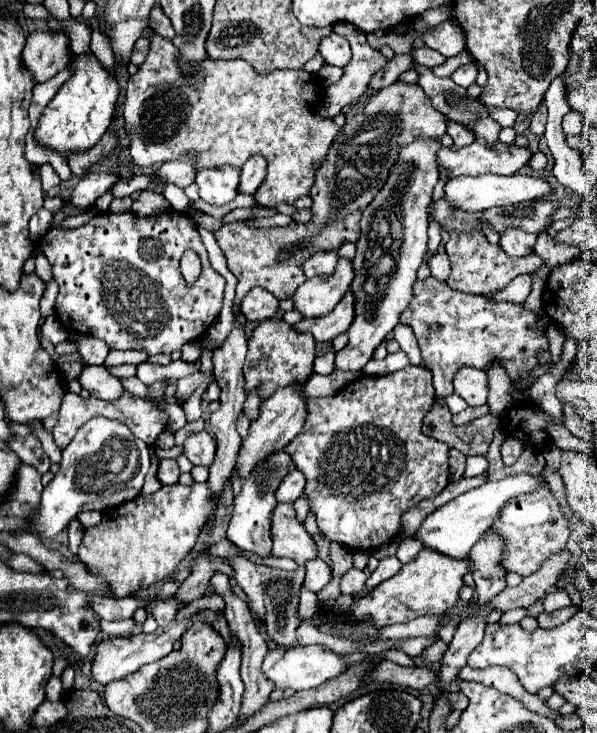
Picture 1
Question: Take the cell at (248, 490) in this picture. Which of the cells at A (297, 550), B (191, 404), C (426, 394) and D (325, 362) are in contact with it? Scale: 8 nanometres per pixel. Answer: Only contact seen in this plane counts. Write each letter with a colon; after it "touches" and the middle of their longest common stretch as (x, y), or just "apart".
A: touches (271, 528)
B: apart
C: touches (291, 457)
D: apart

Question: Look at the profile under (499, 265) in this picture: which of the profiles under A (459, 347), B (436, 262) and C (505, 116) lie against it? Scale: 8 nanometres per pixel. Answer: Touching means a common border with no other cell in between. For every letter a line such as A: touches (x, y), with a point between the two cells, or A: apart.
A: touches (465, 291)
B: touches (450, 266)
C: apart

